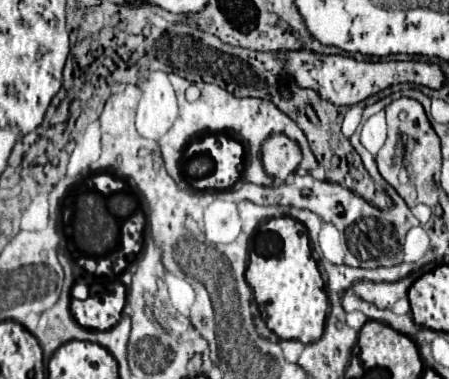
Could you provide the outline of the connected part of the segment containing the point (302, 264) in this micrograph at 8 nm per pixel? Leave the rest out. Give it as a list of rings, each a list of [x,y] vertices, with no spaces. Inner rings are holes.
[[[285,215],[269,219],[255,229],[249,241],[247,281],[251,281],[267,327],[279,339],[297,339],[307,345],[323,335],[329,299],[317,261],[311,255],[307,229],[301,221]]]

